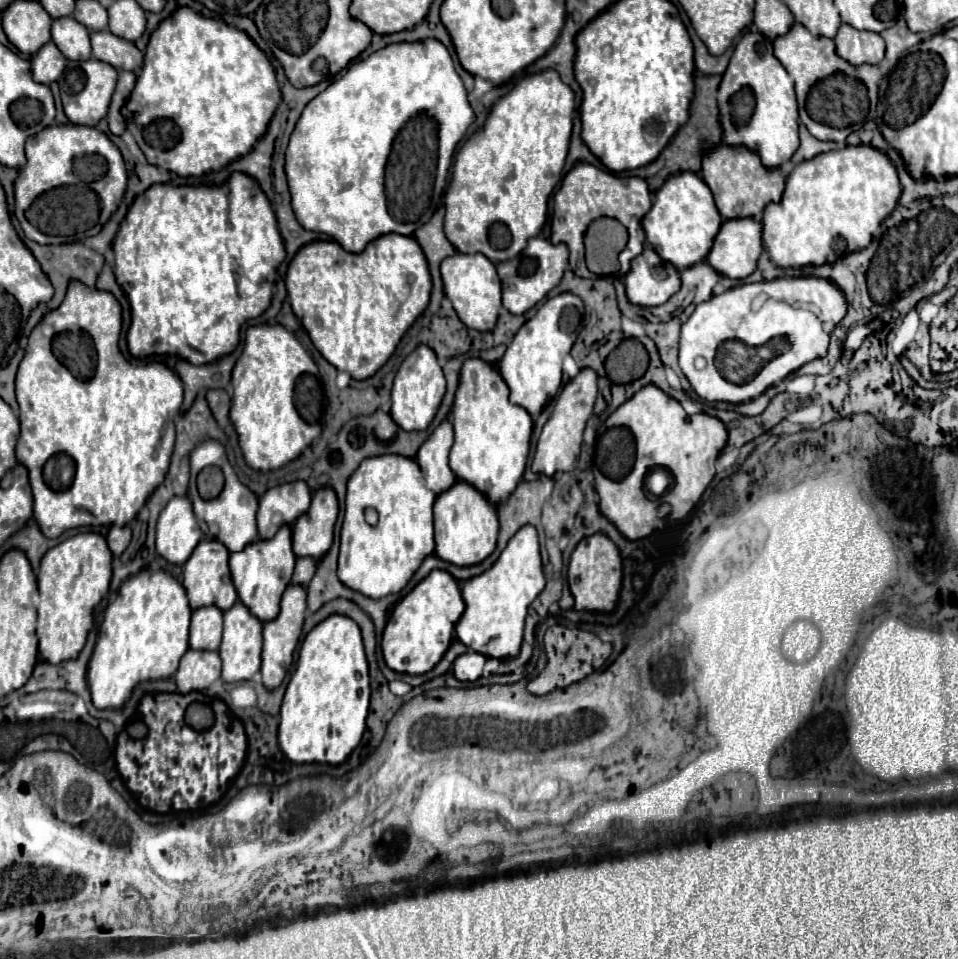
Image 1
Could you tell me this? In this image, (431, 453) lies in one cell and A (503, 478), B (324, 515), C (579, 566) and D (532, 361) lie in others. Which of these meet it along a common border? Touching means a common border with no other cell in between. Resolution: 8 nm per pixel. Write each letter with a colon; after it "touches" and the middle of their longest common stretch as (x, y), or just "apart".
A: touches (450, 449)
B: apart
C: apart
D: apart

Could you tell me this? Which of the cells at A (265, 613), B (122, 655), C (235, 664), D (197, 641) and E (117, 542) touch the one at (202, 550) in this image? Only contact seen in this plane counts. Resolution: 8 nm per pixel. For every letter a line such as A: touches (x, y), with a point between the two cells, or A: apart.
A: touches (231, 577)
B: touches (186, 594)
C: touches (231, 605)
D: touches (209, 606)
E: apart

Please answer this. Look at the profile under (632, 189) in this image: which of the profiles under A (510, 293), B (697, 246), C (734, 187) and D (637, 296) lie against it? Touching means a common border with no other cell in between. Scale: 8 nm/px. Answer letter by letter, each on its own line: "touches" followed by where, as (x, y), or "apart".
A: touches (566, 247)
B: touches (642, 218)
C: apart
D: touches (634, 258)

